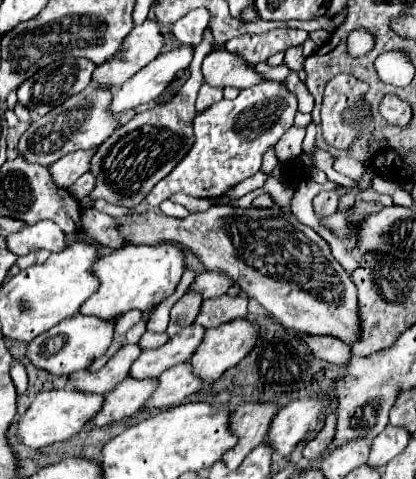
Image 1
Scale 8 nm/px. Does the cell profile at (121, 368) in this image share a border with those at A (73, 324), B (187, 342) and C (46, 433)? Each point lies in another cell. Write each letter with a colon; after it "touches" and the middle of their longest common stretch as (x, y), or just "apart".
A: touches (77, 370)
B: touches (133, 361)
C: touches (84, 392)

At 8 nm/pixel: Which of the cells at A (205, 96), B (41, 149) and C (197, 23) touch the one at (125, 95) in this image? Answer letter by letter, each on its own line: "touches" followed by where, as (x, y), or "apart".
A: apart
B: touches (110, 102)
C: touches (189, 44)

